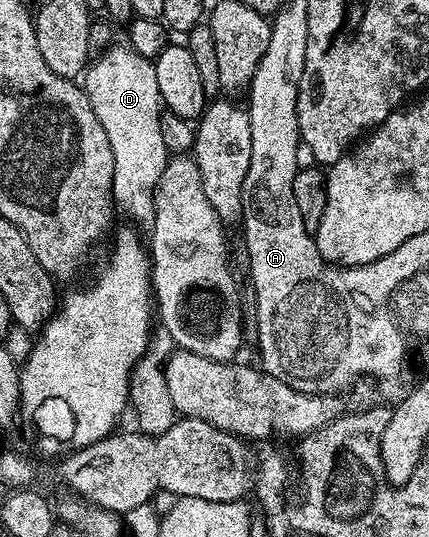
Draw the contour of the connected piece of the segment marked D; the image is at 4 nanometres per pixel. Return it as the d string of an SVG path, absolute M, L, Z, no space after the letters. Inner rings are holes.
M110 45L100 52L101 55L92 60L83 72L83 86L91 101L91 109L95 109L95 117L99 117L99 125L103 125L103 133L107 133L107 141L111 141L111 157L115 161L113 170L113 201L134 219L134 224L142 223L145 229L152 228L155 221L155 201L153 193L159 185L159 177L163 177L163 169L170 161L170 154L163 145L161 117L163 104L159 93L159 81L155 81L155 69L150 60L137 55L132 47Z

